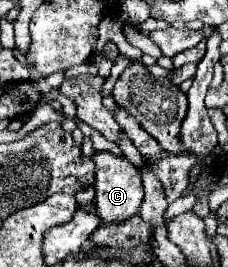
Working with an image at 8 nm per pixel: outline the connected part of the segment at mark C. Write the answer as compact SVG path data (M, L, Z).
M95 152L95 202L97 202L97 216L103 224L125 222L127 218L139 214L139 206L143 202L143 184L139 178L139 170L127 160L117 158L111 152Z

